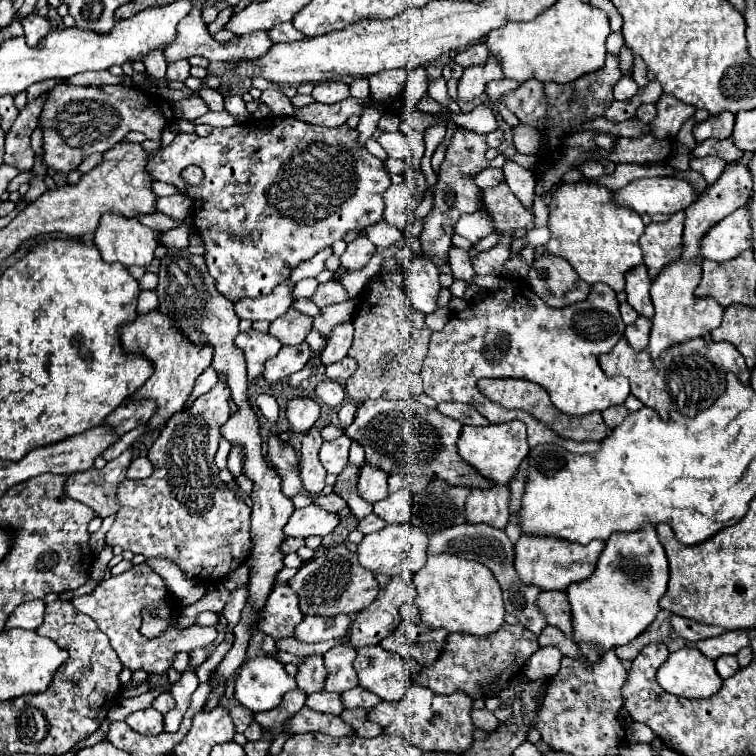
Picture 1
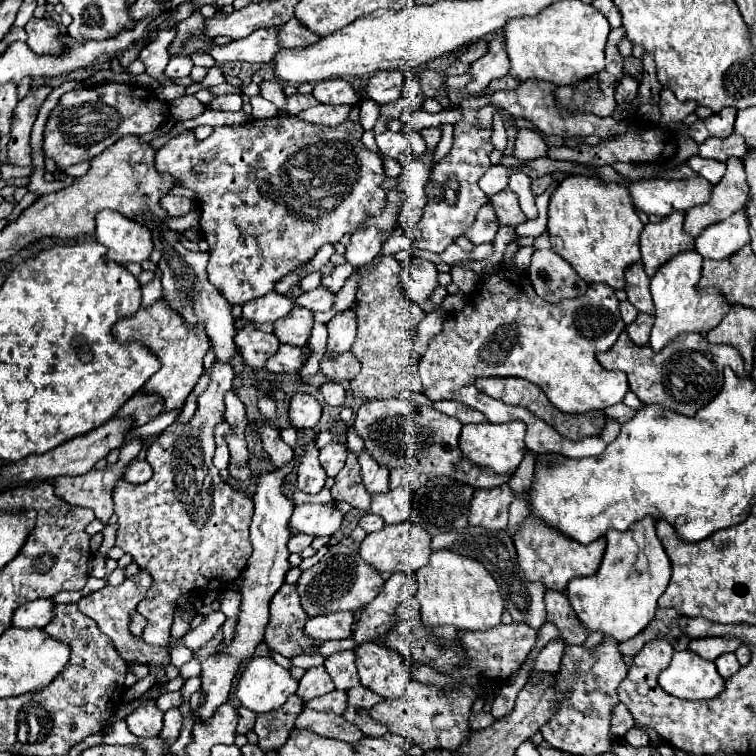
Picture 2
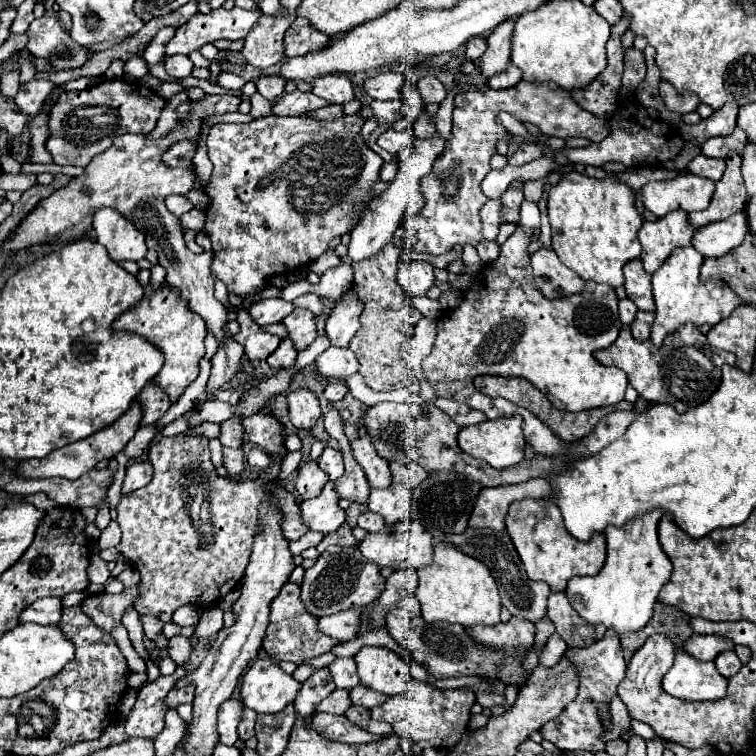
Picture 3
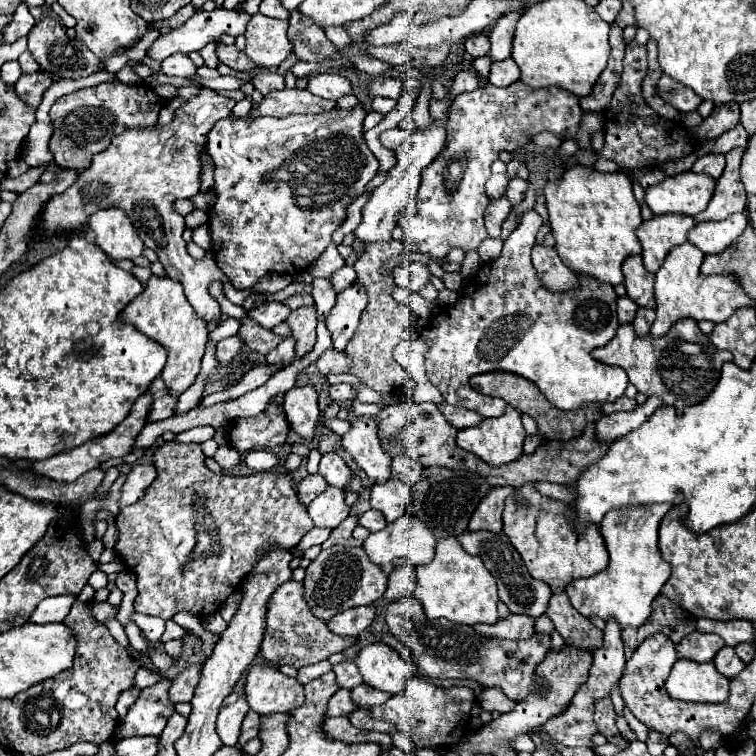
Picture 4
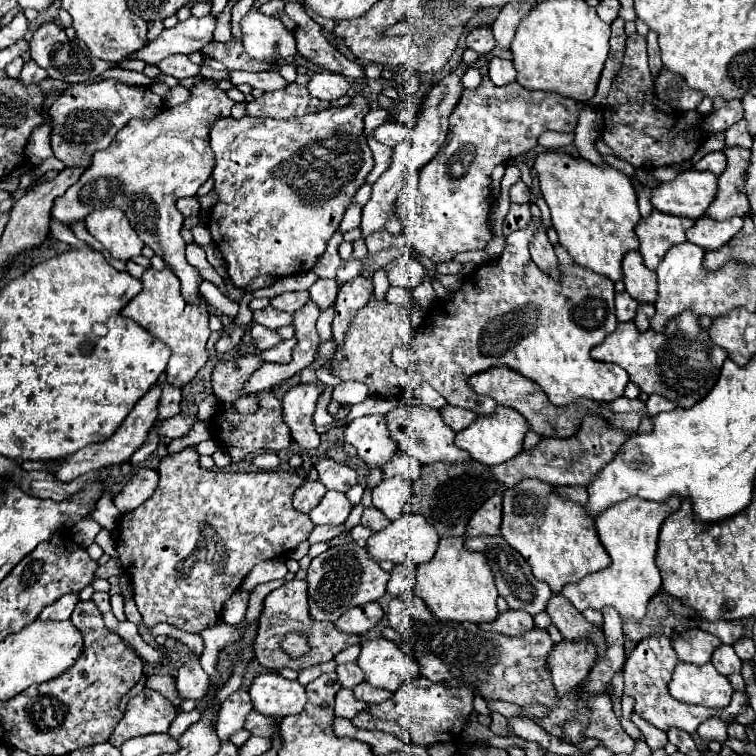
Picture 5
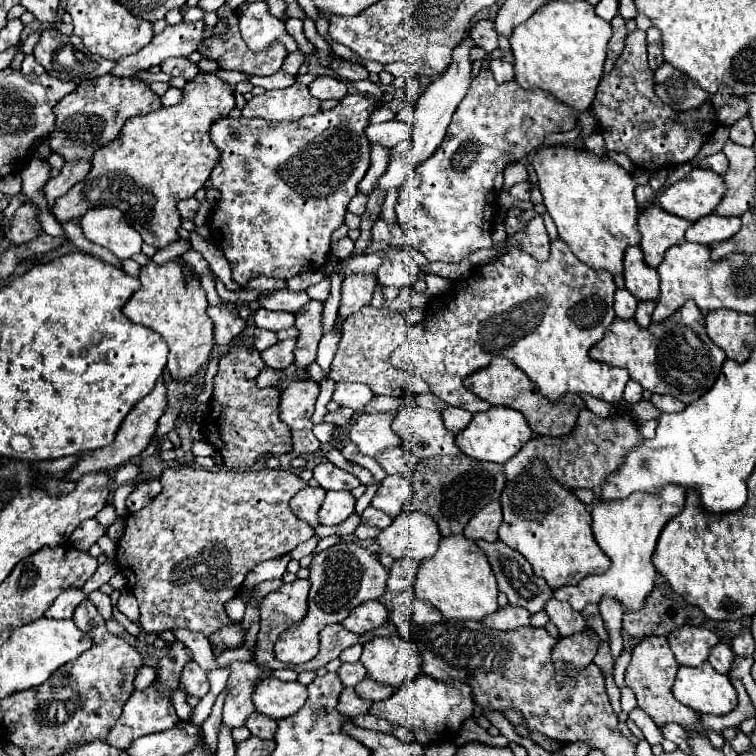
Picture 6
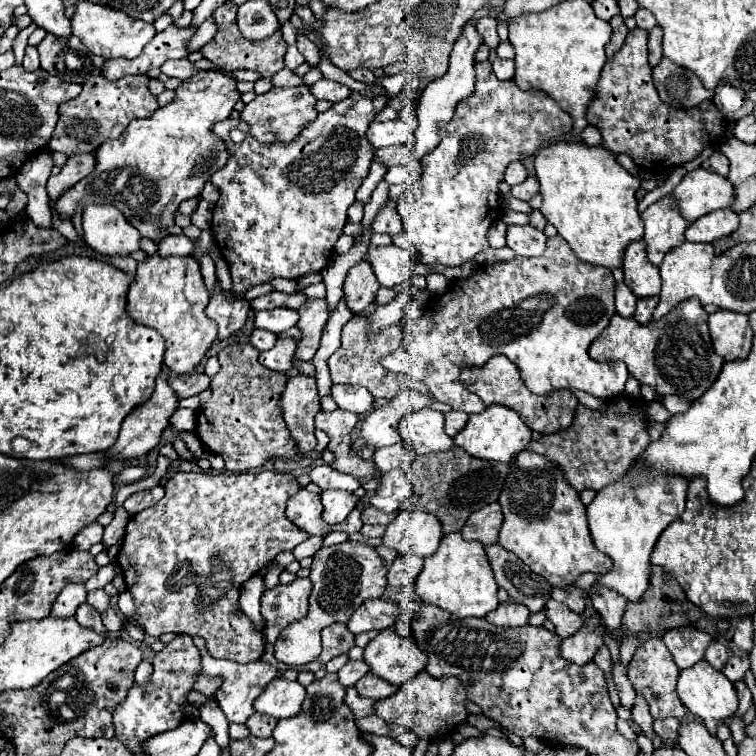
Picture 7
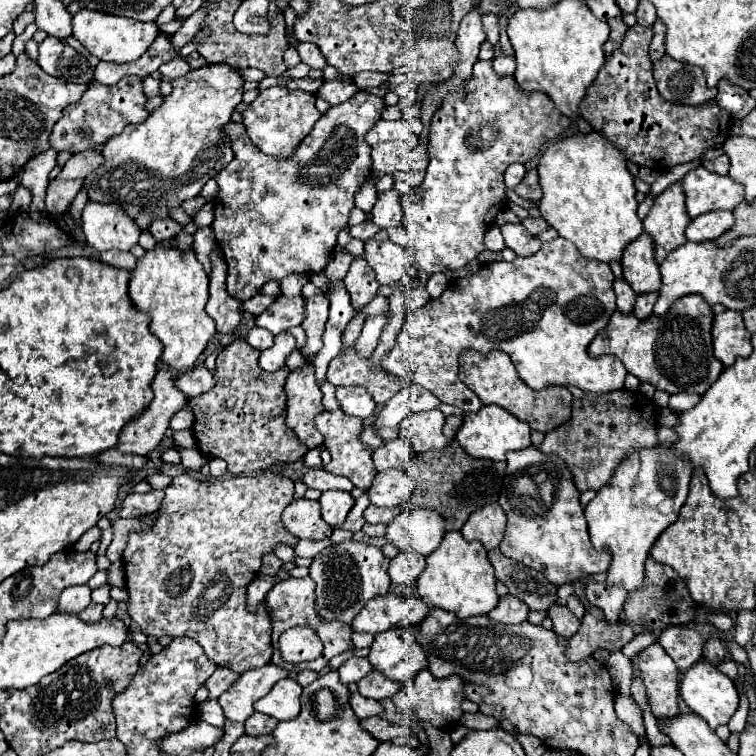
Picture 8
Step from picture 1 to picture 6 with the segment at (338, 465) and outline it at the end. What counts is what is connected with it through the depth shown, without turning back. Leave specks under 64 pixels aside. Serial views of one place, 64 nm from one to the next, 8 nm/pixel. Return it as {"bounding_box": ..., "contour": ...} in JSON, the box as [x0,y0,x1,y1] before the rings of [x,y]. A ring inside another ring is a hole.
{"bounding_box":[312,460,360,490],"contour":[[[326,460],[320,462],[318,466],[314,466],[312,474],[314,474],[314,480],[324,490],[354,490],[360,486],[360,480],[354,474],[350,474]]]}

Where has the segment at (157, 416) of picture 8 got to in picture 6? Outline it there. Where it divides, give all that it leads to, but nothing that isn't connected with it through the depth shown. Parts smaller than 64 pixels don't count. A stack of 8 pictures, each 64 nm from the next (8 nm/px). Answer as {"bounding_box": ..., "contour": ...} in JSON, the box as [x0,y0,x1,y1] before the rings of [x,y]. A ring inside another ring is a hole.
{"bounding_box":[66,378,168,480],"contour":[[[158,378],[156,388],[128,412],[128,416],[124,418],[124,422],[122,422],[122,426],[120,426],[120,430],[118,430],[118,434],[116,434],[116,440],[114,440],[110,446],[106,446],[106,448],[100,448],[100,450],[94,450],[94,452],[84,454],[84,458],[78,462],[78,466],[76,466],[74,470],[66,472],[66,478],[68,478],[68,480],[78,480],[80,476],[84,476],[84,474],[88,474],[88,472],[100,472],[100,470],[116,468],[116,466],[128,462],[128,458],[138,456],[138,454],[154,440],[156,430],[158,430],[158,420],[160,420],[160,416],[166,412],[166,408],[168,408],[166,384],[164,384],[162,378]]]}

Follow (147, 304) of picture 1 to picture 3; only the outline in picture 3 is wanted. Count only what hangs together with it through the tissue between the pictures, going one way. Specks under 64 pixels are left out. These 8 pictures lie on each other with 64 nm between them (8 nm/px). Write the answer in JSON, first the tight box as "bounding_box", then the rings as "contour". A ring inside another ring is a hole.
{"bounding_box":[146,264,166,294],"contour":[[[154,264],[154,266],[150,268],[150,272],[152,272],[152,278],[150,278],[150,284],[146,286],[146,294],[152,292],[154,288],[158,288],[158,286],[164,282],[164,276],[166,276],[166,272],[164,272],[164,268],[162,268],[160,264]]]}

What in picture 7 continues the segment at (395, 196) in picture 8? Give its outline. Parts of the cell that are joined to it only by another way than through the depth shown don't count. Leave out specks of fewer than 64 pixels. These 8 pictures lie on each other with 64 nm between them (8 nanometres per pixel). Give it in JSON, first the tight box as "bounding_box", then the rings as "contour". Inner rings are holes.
{"bounding_box":[372,200,402,236],"contour":[[[388,200],[384,206],[380,206],[380,212],[376,214],[376,218],[372,222],[372,230],[390,234],[390,236],[402,232],[402,218],[398,214],[396,200]]]}

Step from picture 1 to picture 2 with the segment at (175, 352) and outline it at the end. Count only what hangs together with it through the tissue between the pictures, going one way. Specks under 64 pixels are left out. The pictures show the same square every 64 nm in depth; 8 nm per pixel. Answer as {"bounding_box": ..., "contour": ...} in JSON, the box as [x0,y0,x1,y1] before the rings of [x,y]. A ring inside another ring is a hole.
{"bounding_box":[112,298,208,412],"contour":[[[164,298],[156,300],[152,306],[140,306],[138,312],[134,316],[128,318],[120,318],[114,328],[112,334],[120,340],[120,342],[128,342],[128,340],[136,340],[142,342],[144,346],[148,346],[156,356],[160,356],[162,368],[144,384],[144,392],[148,394],[160,394],[164,396],[164,406],[166,412],[174,410],[174,408],[182,408],[184,400],[188,398],[188,394],[194,390],[198,378],[204,372],[202,360],[204,354],[208,352],[208,336],[202,330],[202,324],[194,324],[188,326],[184,322],[184,318],[172,310]]]}

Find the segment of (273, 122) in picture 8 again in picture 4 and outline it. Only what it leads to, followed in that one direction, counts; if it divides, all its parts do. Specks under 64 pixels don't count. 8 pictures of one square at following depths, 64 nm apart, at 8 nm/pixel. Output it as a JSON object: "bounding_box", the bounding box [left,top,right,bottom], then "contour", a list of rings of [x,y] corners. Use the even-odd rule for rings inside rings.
{"bounding_box":[250,88,336,116],"contour":[[[284,88],[278,92],[270,92],[262,98],[258,106],[252,106],[250,116],[290,116],[290,114],[320,114],[332,110],[336,102],[318,98],[308,90]]]}

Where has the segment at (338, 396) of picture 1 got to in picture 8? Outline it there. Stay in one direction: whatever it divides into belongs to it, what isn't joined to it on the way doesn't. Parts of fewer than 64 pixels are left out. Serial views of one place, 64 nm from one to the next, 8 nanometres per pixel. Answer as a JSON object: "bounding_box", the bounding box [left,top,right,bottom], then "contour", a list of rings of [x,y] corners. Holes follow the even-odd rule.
{"bounding_box":[336,386,378,420],"contour":[[[338,386],[336,398],[340,402],[340,408],[346,414],[362,418],[362,420],[372,418],[376,414],[376,408],[378,408],[364,386]]]}

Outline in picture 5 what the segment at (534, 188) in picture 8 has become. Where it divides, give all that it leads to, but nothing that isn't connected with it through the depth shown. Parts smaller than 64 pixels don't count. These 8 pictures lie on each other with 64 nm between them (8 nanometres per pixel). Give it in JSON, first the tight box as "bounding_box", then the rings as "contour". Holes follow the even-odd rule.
{"bounding_box":[510,182,530,204],"contour":[[[516,182],[516,184],[510,188],[510,200],[516,202],[516,204],[530,202],[530,188],[528,188],[524,182]]]}

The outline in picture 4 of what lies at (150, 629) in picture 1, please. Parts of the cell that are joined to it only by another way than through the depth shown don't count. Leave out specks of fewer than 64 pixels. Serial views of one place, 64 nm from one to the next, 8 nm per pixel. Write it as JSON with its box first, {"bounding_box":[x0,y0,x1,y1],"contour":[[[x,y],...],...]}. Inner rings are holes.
{"bounding_box":[114,336,314,620],"contour":[[[230,336],[230,338],[224,338],[218,342],[218,350],[216,350],[216,356],[218,356],[218,362],[222,366],[226,366],[228,362],[232,362],[232,358],[240,352],[240,346],[242,346],[242,340],[238,336]],[[166,442],[154,452],[154,466],[158,472],[154,484],[138,504],[122,508],[116,518],[120,534],[114,550],[126,568],[136,574],[136,612],[162,620],[172,620],[178,612],[190,612],[198,620],[204,620],[220,610],[222,602],[246,578],[246,572],[256,566],[260,552],[270,548],[292,550],[298,540],[314,528],[306,508],[298,504],[292,474],[256,472],[250,476],[227,474],[226,478],[224,474],[210,472],[204,466],[204,458],[200,444]]]}

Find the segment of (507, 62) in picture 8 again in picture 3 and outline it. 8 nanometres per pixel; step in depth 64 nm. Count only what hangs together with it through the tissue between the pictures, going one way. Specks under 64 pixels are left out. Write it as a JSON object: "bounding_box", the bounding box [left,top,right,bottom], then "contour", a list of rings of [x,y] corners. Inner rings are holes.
{"bounding_box":[488,62,522,88],"contour":[[[508,62],[508,66],[506,66],[504,72],[494,74],[494,76],[488,80],[488,86],[490,86],[490,88],[510,88],[510,86],[518,84],[520,78],[522,78],[522,72],[518,72],[518,68],[516,68],[512,62]]]}

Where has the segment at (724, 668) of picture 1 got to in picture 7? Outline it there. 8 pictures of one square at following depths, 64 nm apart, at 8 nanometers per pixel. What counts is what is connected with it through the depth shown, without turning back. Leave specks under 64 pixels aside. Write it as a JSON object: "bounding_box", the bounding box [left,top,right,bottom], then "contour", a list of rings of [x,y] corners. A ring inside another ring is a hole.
{"bounding_box":[704,640,730,670],"contour":[[[714,640],[714,642],[706,648],[704,658],[708,660],[708,664],[710,664],[710,666],[714,666],[716,670],[722,670],[722,666],[726,664],[726,660],[730,658],[730,652],[728,652],[728,648],[726,648],[722,642]]]}

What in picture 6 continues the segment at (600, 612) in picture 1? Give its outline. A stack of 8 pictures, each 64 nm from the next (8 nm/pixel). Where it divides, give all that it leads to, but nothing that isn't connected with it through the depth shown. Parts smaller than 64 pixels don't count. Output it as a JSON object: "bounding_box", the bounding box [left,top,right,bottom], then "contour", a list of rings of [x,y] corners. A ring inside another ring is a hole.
{"bounding_box":[554,484,684,612],"contour":[[[666,484],[656,494],[634,492],[624,500],[594,500],[592,502],[592,532],[596,544],[604,554],[612,554],[612,568],[600,576],[588,576],[576,586],[562,586],[554,590],[554,598],[568,602],[576,612],[582,612],[586,604],[598,604],[602,596],[612,596],[628,610],[640,610],[646,596],[654,588],[656,568],[652,564],[652,552],[662,528],[684,510],[684,494],[680,486]]]}

